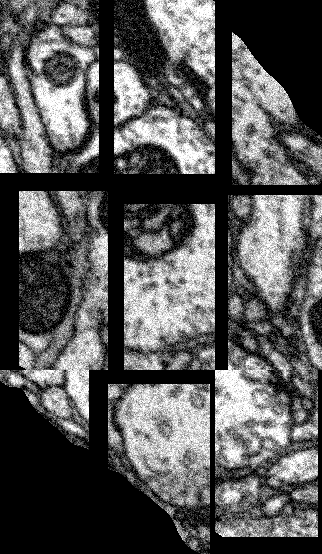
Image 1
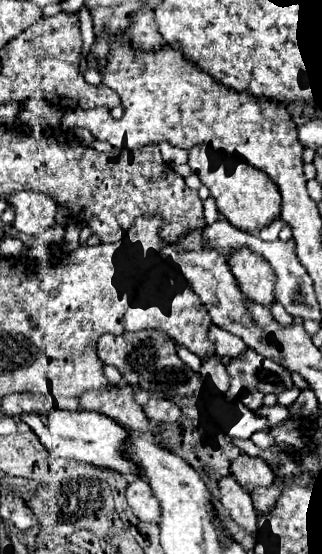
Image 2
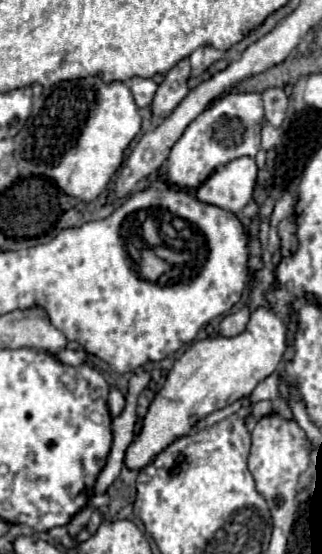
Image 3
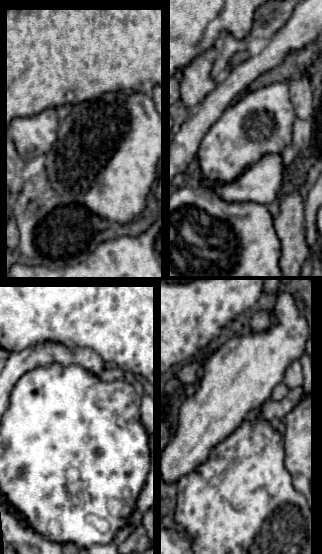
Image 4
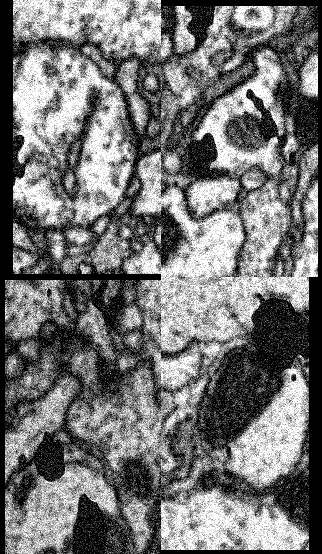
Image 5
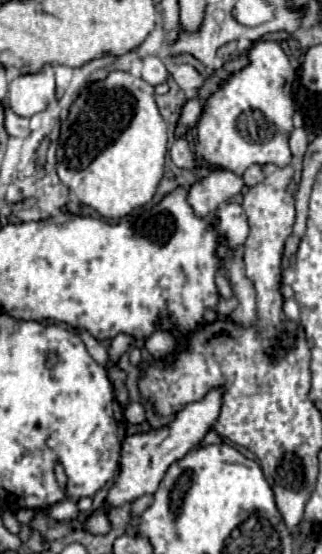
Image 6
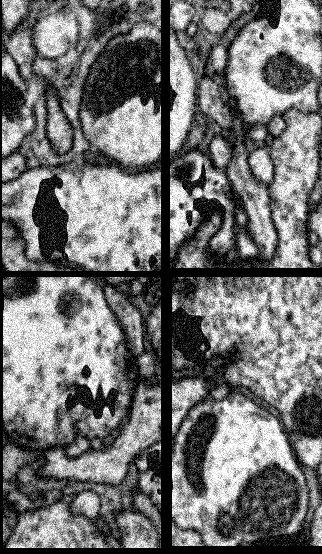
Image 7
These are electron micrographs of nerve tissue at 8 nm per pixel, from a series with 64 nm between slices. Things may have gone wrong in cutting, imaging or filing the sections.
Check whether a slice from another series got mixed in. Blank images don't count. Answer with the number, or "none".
2

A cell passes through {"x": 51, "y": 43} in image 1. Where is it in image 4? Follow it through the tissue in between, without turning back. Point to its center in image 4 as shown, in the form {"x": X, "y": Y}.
{"x": 262, "y": 122}

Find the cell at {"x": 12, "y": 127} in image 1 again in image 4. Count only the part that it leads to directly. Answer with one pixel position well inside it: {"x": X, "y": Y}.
{"x": 197, "y": 84}

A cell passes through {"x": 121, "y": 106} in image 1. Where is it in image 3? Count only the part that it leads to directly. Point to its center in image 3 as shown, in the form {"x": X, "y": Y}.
{"x": 232, "y": 188}

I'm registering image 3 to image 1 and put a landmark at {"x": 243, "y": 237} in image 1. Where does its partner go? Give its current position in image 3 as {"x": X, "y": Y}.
{"x": 201, "y": 348}

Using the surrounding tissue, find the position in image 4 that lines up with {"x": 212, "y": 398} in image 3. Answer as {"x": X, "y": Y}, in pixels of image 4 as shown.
{"x": 245, "y": 395}

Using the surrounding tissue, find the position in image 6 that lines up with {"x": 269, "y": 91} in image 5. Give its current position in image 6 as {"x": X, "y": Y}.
{"x": 274, "y": 85}

